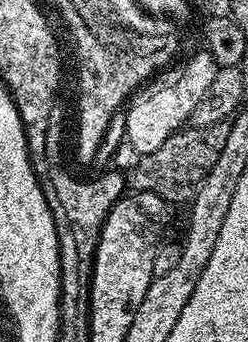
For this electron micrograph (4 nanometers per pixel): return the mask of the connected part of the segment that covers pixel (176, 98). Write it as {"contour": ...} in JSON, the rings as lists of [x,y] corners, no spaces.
{"contour":[[[206,51],[195,53],[188,59],[184,65],[172,64],[170,67],[151,77],[146,84],[142,84],[134,93],[131,94],[125,105],[125,131],[126,144],[131,144],[131,149],[135,155],[145,153],[155,153],[157,147],[168,144],[171,136],[178,133],[190,122],[193,111],[205,99],[205,95],[209,91],[209,87],[213,87],[213,79],[217,75],[220,66],[215,62],[215,56]]]}

